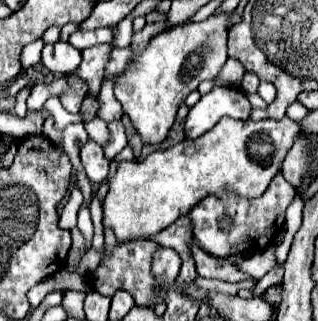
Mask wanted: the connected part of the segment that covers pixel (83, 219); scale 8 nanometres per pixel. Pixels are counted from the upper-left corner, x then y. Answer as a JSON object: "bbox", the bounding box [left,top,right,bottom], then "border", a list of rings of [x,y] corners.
{"bbox":[77,202,93,244],"border":[[[83,202],[81,208],[79,208],[77,228],[81,230],[81,234],[85,238],[85,244],[91,244],[91,240],[93,240],[93,222],[91,222],[91,216],[89,216],[89,204],[87,202]]]}

